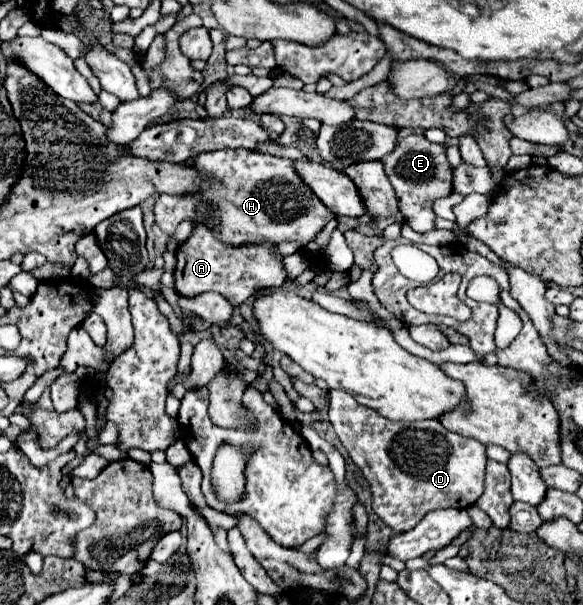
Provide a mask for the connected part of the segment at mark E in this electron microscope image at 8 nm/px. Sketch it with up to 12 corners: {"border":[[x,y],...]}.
{"border":[[411,134],[381,158],[415,232],[435,228],[449,196],[445,146]]}

